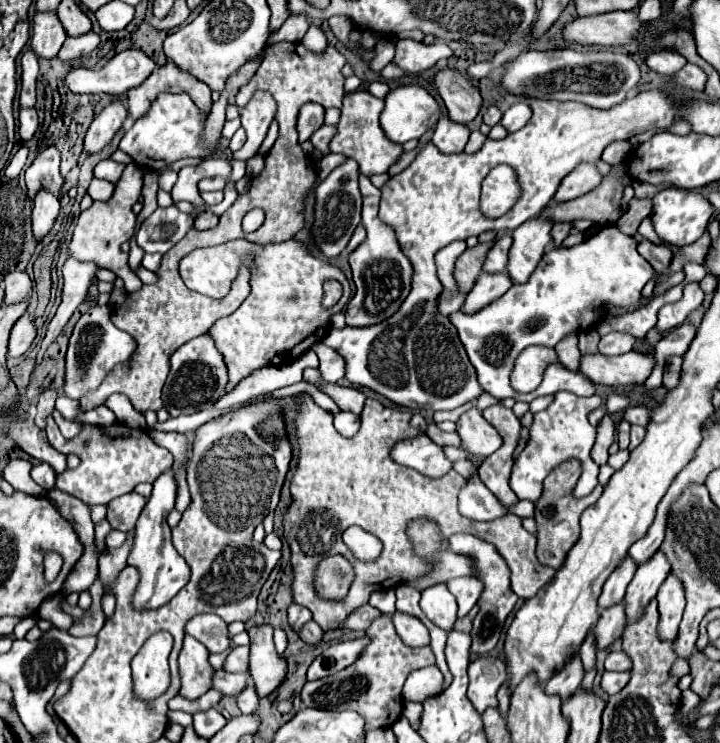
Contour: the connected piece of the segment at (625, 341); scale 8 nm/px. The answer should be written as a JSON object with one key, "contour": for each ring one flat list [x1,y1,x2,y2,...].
{"contour":[[607,333,599,341,599,353,603,355,623,355,633,349,635,339,625,333]]}

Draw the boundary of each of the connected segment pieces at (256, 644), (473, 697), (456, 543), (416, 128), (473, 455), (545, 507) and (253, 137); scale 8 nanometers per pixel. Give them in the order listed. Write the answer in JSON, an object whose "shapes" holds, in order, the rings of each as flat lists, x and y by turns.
{"shapes":[[[269,625,249,629,251,653,249,653,249,673,253,677,259,697,271,695,287,675,287,663,281,659,273,645,273,629]],[[477,657,469,665,469,691,467,697,477,713,497,707,497,691,507,679,505,663,497,657]],[[453,535,449,539,451,543,451,549,455,553,461,553,461,555,467,555,467,557,473,557,473,563,475,563,475,569,477,569,477,577,483,581,485,589,479,597,479,613,475,615,473,619,473,627,471,627,471,653,477,653,477,655,483,655,483,653,489,653,499,637,501,637,501,629,503,629,503,623,507,619,507,615,513,611,515,603,517,603,517,595,511,591,511,585,509,585,509,567,505,565,503,557,491,549,489,543,473,537,473,535]],[[401,85,385,97,385,109,381,113,381,129,393,143,405,143,409,139,421,139,421,135,435,125,439,115,441,115,439,103,423,87]],[[477,407,465,411,455,425,461,437,461,449,469,453,473,467,479,467,493,451,501,447,501,435,483,419]],[[569,459,569,461,563,461,561,465,557,465,549,477,545,479,545,491,543,491,543,497,535,503,535,521,537,521,537,559,541,565,547,565,547,567,553,567,553,569,559,569,571,549,571,545,579,539,579,517,581,513,593,505,601,493,603,493,603,487,597,485,593,489,591,495,583,497,583,499,575,499,573,497,573,485,577,483,581,475,581,463,577,459]],[[257,91,251,101,241,109,241,125,247,131,247,143,232,154,234,159,247,160,261,147,269,125,275,117,277,103,269,91]]]}

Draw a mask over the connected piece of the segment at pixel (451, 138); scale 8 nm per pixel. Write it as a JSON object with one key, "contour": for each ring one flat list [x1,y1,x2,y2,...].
{"contour":[[441,117,433,133,433,143,441,153,461,153,467,145,469,135,471,131,465,125,455,123,449,117]]}

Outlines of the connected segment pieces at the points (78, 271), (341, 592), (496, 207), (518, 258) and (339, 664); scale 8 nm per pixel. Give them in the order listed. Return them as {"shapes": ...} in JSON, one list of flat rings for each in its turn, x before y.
{"shapes":[[[67,259,67,263,63,265,63,301,55,313,55,317,51,319,51,323,47,325,47,333,41,341,41,349,37,353,37,365,41,363,47,347,57,339,57,335,63,331,65,323,69,321,69,317,73,315,73,311,77,309,79,303,85,301,91,279,95,277,95,271,99,267,93,263,83,263,77,259]],[[343,555,323,559,315,571,315,593,327,601,341,601,355,579,353,565]],[[499,165,483,181,481,211,487,217,499,217,505,211,509,211,509,207,513,207,517,193,519,185,513,169,507,165]],[[529,219,513,231,507,273,513,283,527,283,541,261,543,249,551,243,553,223,547,219]],[[363,637,363,639,353,639,353,641,343,641,343,643,331,645,329,649,321,651,315,657,315,661,311,663,311,667,307,671,307,679,315,681,315,679,333,675,333,673,349,667,359,657,359,653,365,649,367,643,369,643,369,639]]]}

